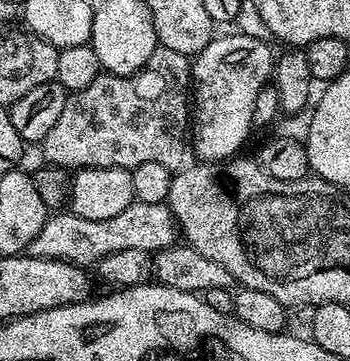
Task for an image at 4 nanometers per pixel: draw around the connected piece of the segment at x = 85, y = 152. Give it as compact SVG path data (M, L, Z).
M159 46L150 64L131 76L100 74L93 78L85 90L64 99L63 109L41 141L42 159L68 170L132 169L141 162L161 162L166 168L182 169L183 155L189 152L191 70L188 57Z

